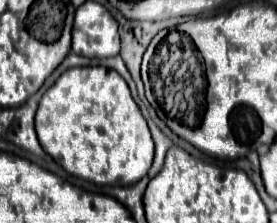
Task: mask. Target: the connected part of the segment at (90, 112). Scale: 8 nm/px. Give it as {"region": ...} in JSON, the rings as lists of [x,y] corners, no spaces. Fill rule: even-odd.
{"region":[[[104,66],[68,68],[54,86],[42,96],[36,112],[36,134],[42,148],[70,174],[96,182],[96,184],[120,184],[128,186],[148,174],[154,158],[154,142],[138,104],[130,96],[130,88],[116,74]]]}

